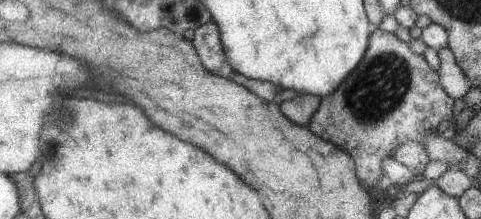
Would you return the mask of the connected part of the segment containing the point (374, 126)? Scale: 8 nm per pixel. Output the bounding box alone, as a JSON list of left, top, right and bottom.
[309,27,453,187]

